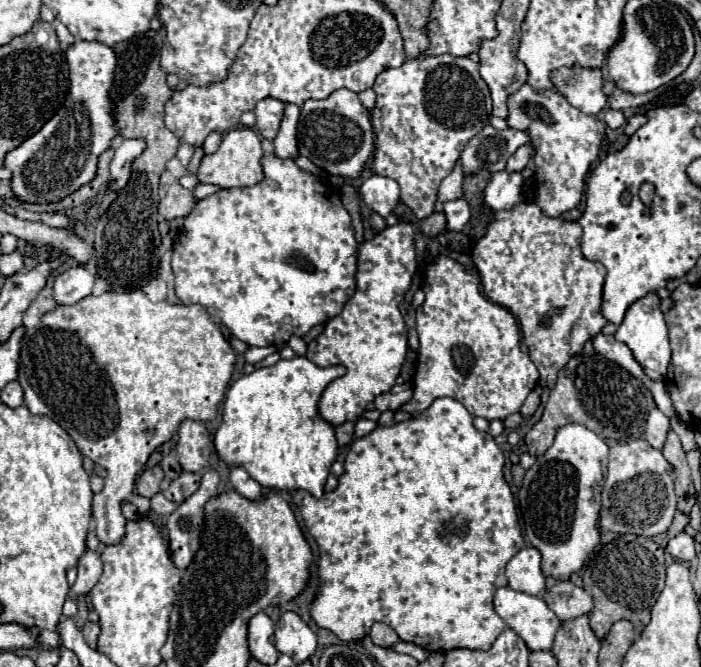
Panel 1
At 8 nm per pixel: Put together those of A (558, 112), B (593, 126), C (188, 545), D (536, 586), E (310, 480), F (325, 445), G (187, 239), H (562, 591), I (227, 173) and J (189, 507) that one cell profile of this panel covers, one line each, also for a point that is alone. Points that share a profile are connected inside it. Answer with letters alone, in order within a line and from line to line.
A B
C J
D
E F
G
H
I

